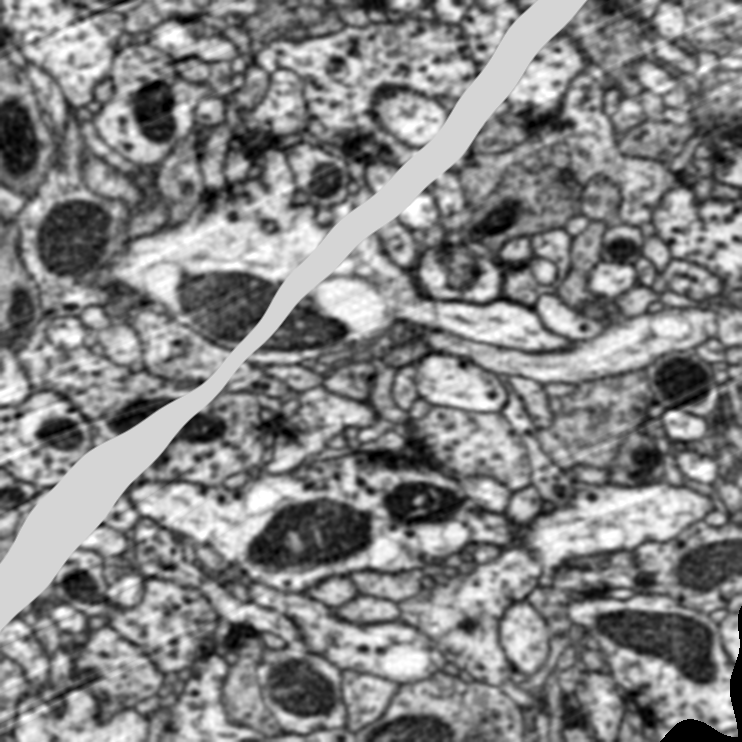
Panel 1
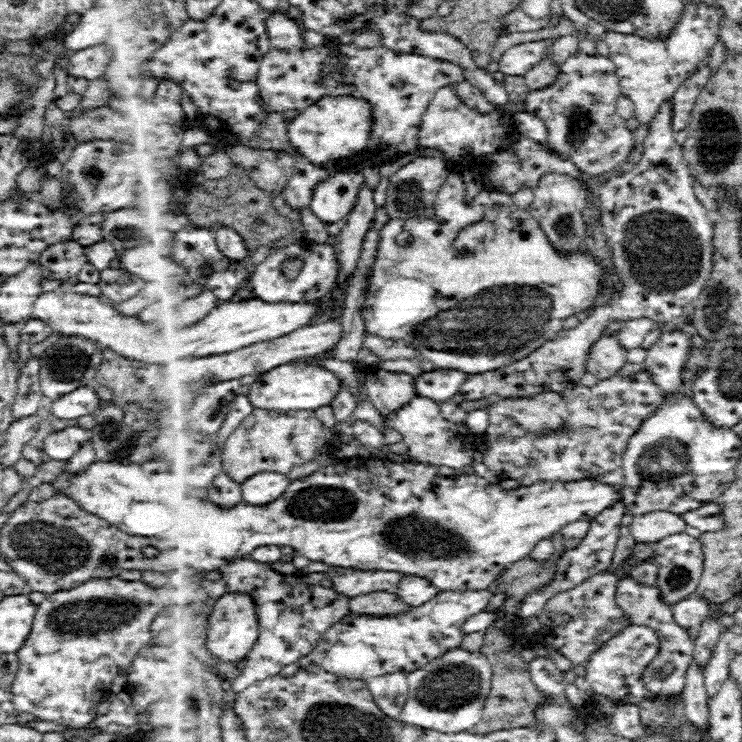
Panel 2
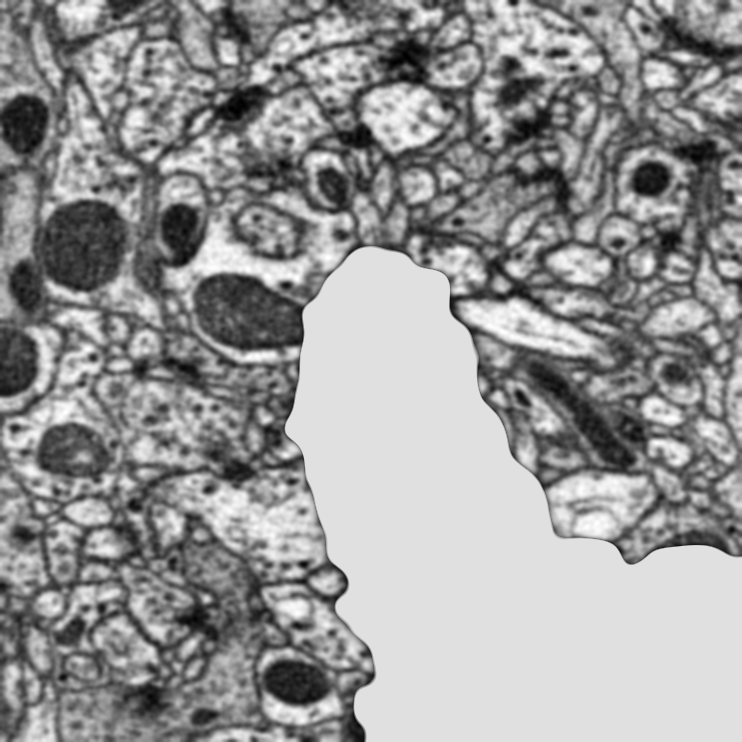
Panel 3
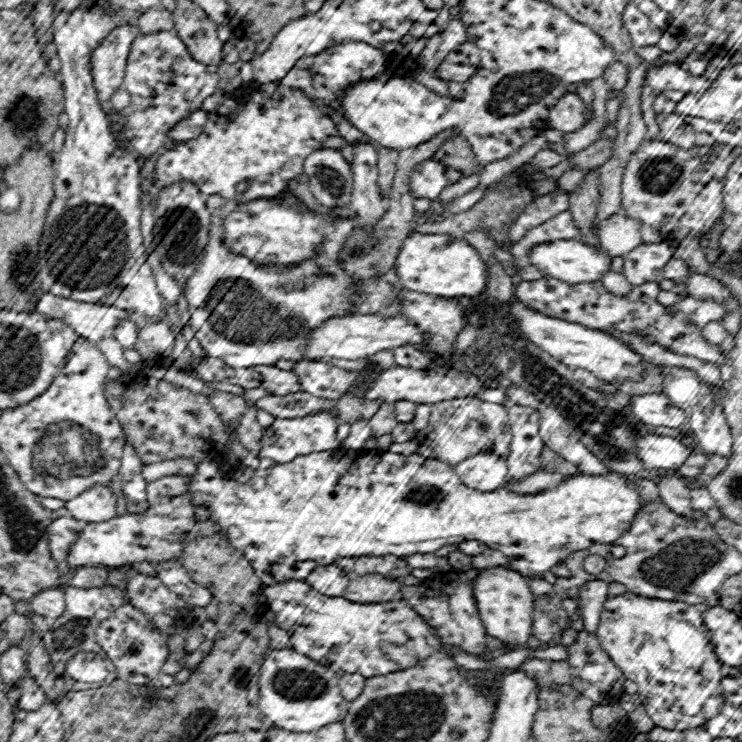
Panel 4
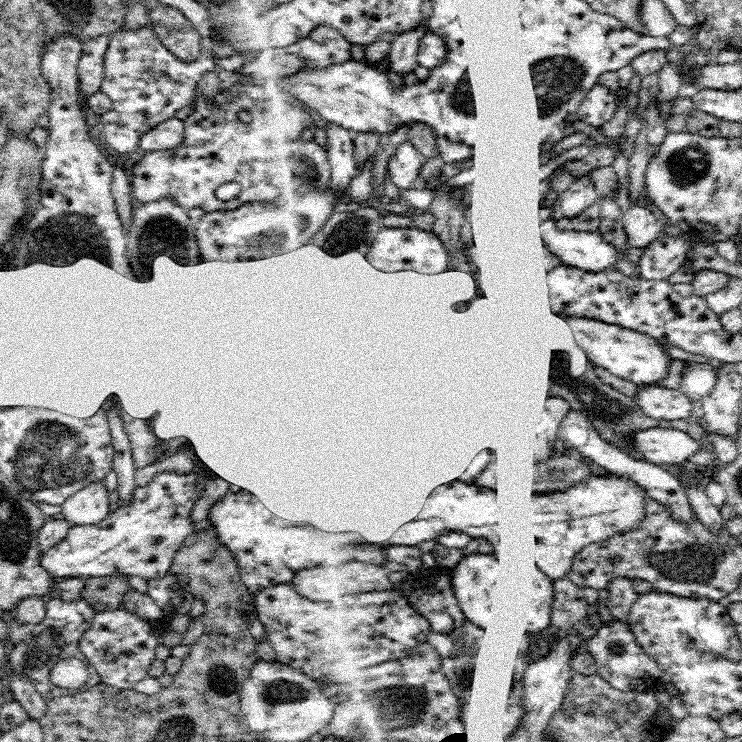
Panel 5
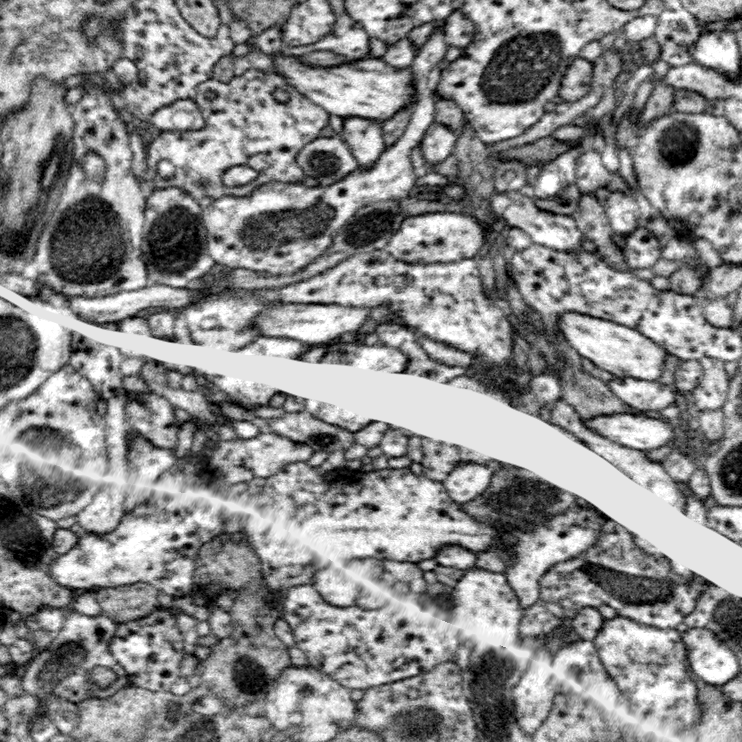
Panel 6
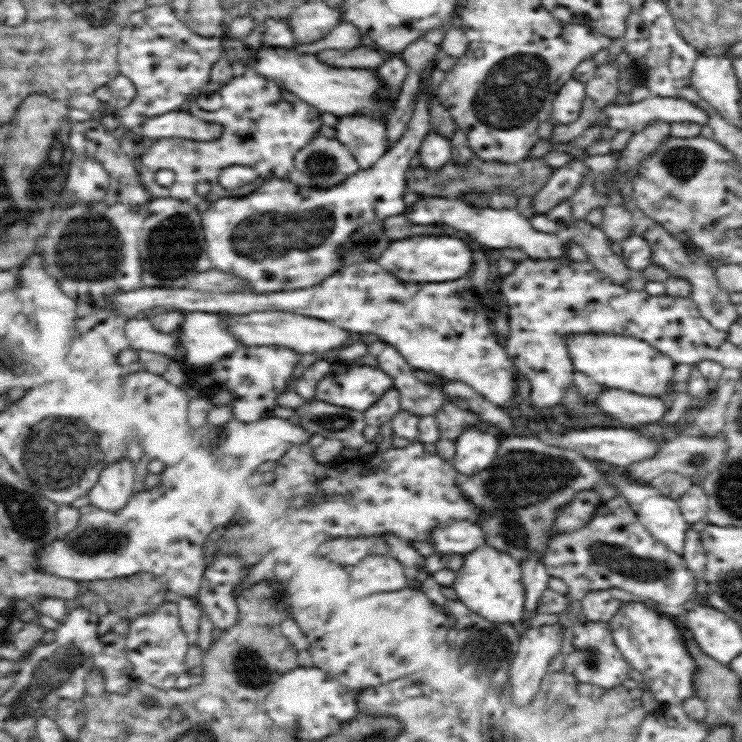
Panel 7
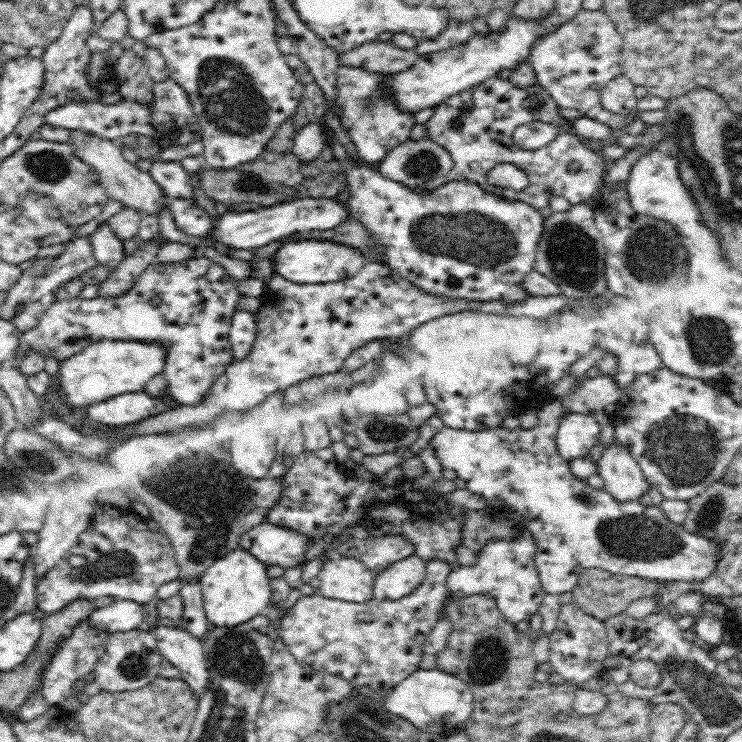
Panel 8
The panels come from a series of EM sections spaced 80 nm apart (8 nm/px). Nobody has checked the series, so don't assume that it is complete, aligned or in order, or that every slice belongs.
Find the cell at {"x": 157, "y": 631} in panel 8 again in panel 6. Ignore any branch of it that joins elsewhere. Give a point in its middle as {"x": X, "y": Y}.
{"x": 533, "y": 698}

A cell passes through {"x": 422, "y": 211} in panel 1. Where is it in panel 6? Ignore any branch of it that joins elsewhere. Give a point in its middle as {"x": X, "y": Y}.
{"x": 439, "y": 142}

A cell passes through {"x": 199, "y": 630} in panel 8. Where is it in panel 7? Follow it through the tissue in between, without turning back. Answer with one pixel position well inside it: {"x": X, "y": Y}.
{"x": 535, "y": 578}

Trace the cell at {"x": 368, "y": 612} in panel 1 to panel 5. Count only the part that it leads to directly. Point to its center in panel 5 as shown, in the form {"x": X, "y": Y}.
{"x": 351, "y": 579}

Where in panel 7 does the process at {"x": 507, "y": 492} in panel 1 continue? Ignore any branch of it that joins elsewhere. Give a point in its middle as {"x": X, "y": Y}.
{"x": 475, "y": 449}

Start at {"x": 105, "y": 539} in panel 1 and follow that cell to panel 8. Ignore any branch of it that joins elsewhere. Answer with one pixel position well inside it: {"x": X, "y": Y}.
{"x": 622, "y": 480}

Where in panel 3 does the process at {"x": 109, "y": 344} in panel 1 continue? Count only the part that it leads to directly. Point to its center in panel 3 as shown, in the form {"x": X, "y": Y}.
{"x": 147, "y": 347}

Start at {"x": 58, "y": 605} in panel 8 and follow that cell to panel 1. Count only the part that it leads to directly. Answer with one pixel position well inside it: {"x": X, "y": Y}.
{"x": 703, "y": 569}

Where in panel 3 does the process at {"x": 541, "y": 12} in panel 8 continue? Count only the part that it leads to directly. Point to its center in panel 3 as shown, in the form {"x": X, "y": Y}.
{"x": 195, "y": 31}

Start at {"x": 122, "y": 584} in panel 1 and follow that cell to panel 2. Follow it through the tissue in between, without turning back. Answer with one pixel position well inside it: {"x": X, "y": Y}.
{"x": 642, "y": 604}

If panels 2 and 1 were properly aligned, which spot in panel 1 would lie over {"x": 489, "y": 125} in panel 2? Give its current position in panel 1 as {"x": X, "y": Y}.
{"x": 247, "y": 111}

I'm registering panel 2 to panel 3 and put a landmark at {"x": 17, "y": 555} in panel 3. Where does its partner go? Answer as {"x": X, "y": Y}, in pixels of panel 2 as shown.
{"x": 725, "y": 563}

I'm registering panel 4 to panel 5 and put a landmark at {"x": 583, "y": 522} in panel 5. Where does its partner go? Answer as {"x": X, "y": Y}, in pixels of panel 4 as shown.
{"x": 567, "y": 529}

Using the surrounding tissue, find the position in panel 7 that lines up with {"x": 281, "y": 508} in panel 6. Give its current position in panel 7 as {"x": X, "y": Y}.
{"x": 287, "y": 490}

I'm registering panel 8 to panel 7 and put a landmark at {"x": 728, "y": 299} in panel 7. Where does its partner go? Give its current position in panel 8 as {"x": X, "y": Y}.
{"x": 15, "y": 301}

